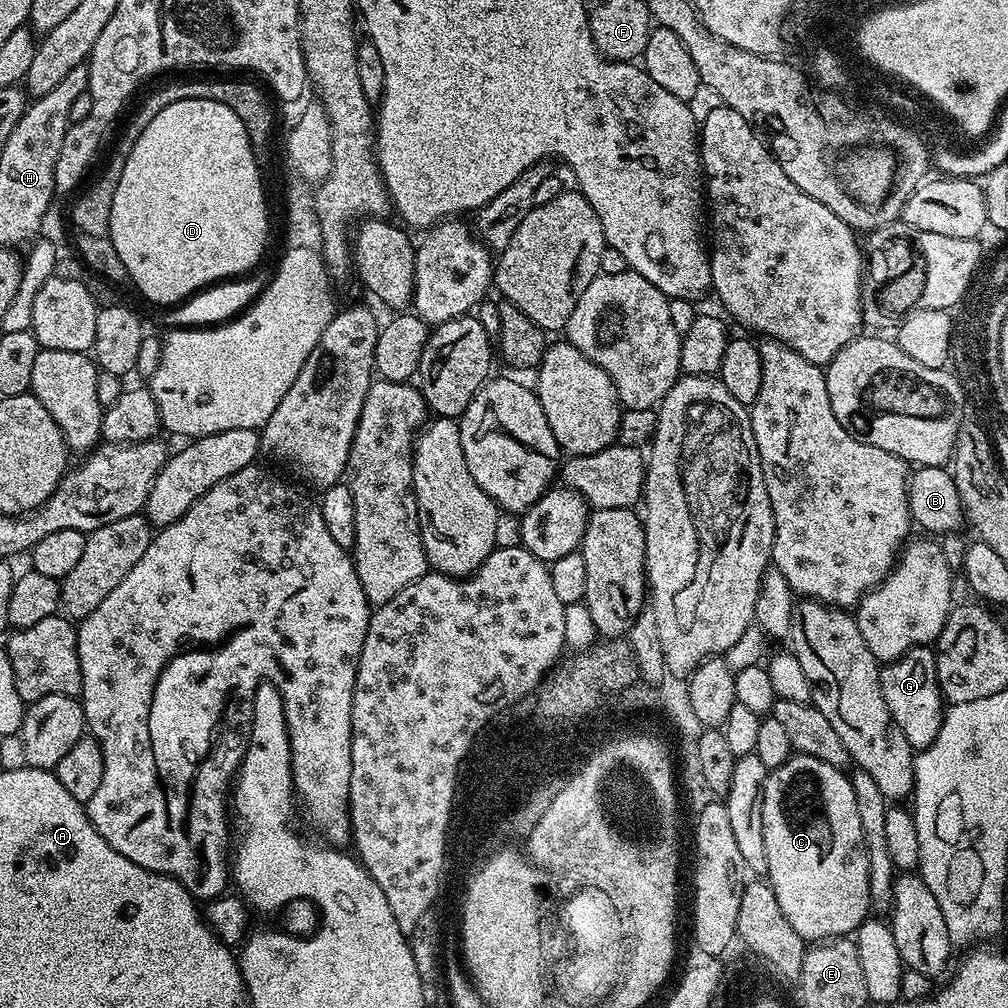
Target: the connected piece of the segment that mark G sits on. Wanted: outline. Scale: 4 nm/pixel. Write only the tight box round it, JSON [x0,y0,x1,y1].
[880,646,946,750]

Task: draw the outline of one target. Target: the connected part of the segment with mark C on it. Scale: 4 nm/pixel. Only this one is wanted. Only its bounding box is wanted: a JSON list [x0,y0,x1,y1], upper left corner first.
[762,754,870,941]

